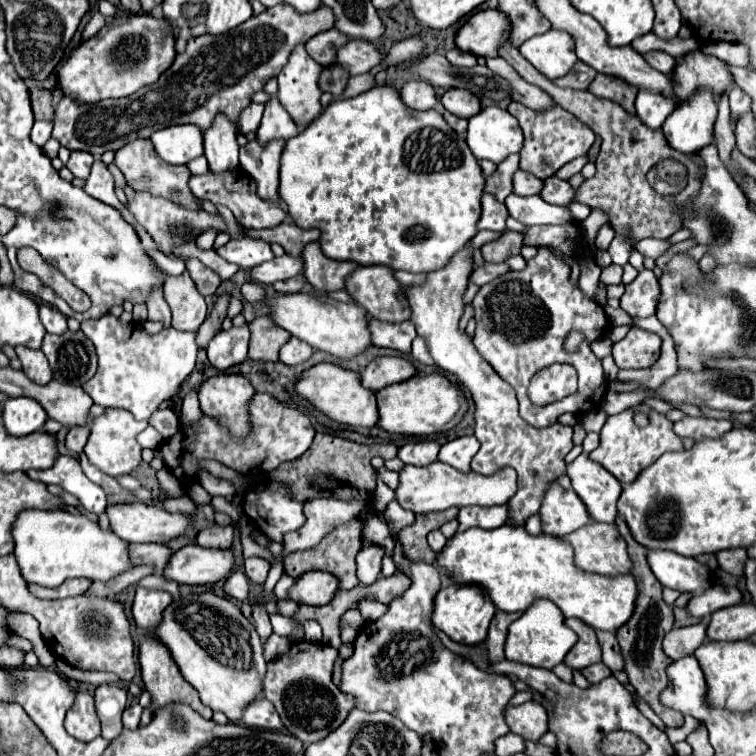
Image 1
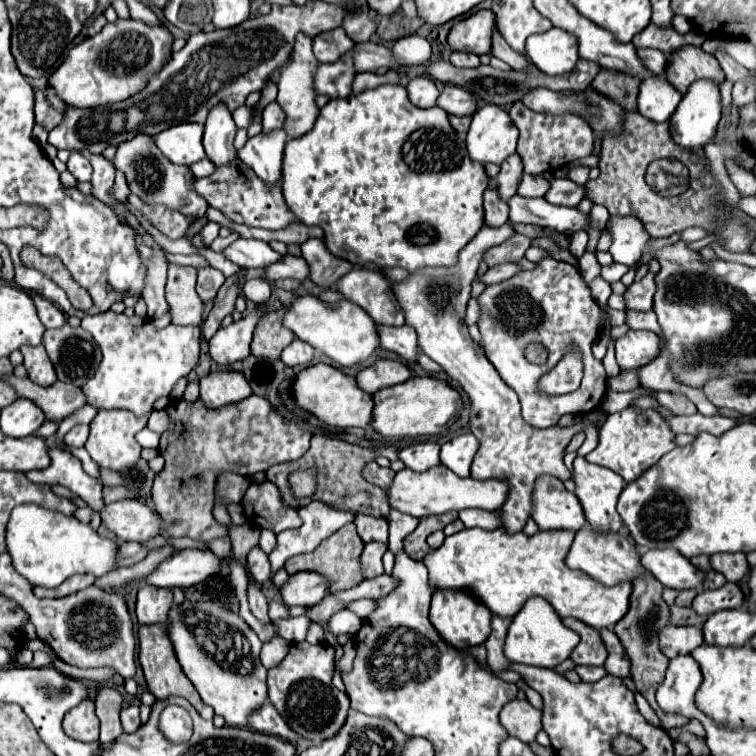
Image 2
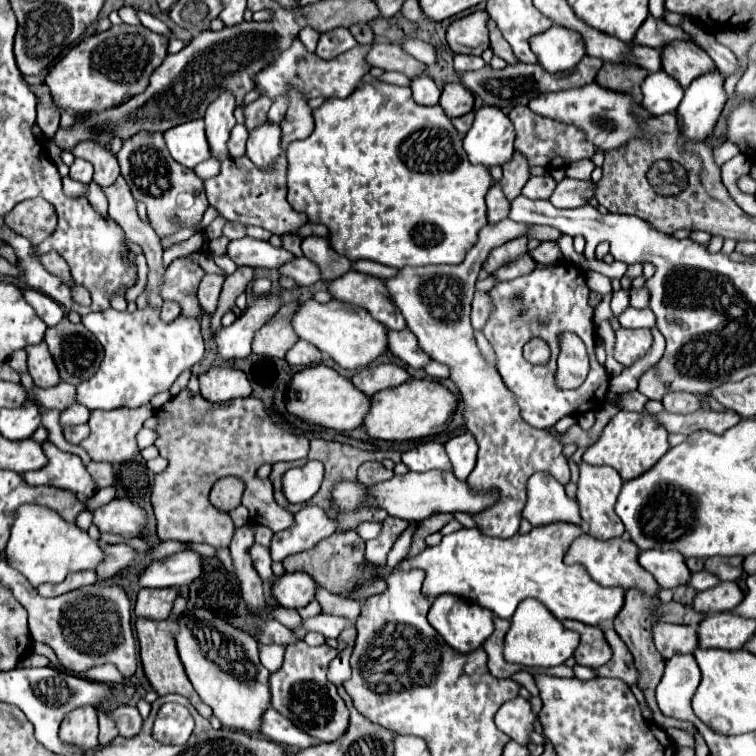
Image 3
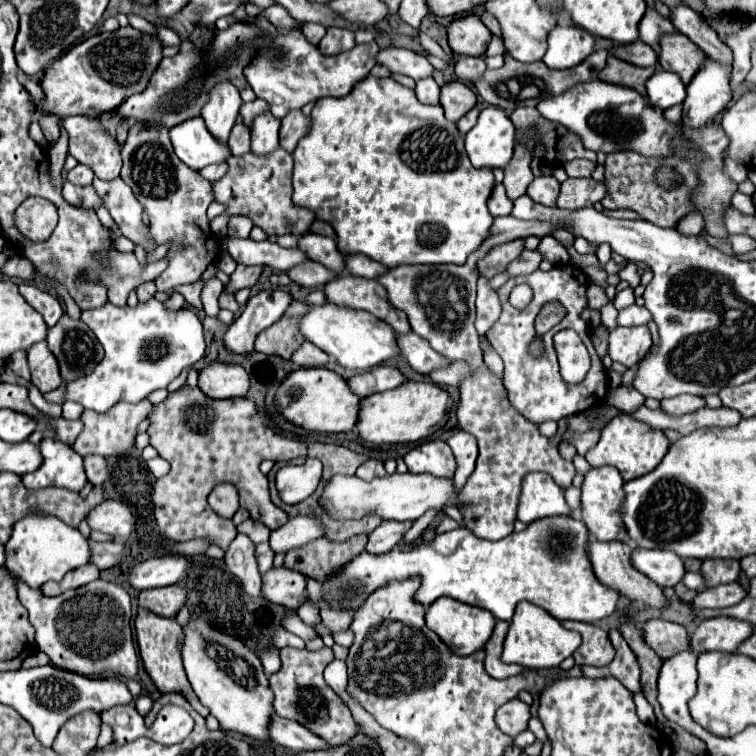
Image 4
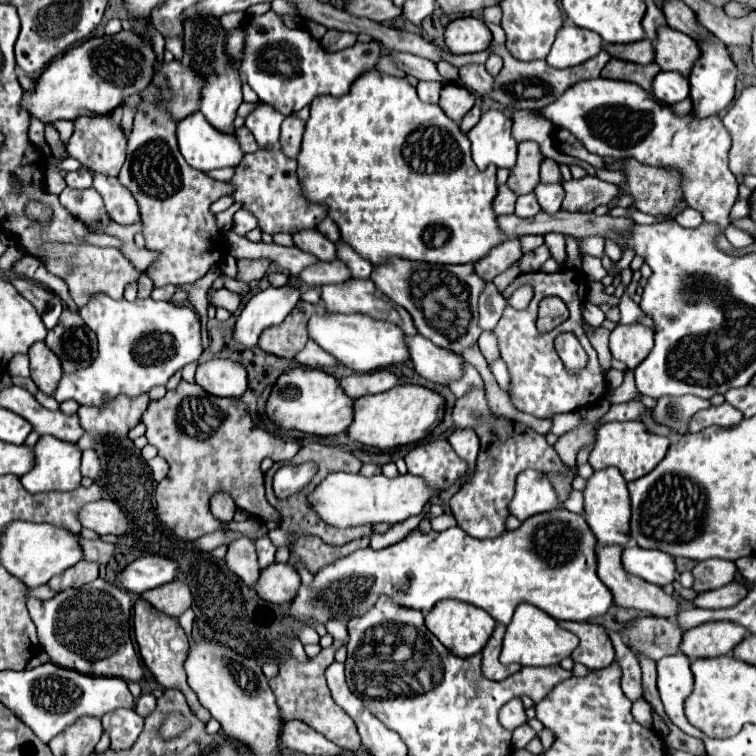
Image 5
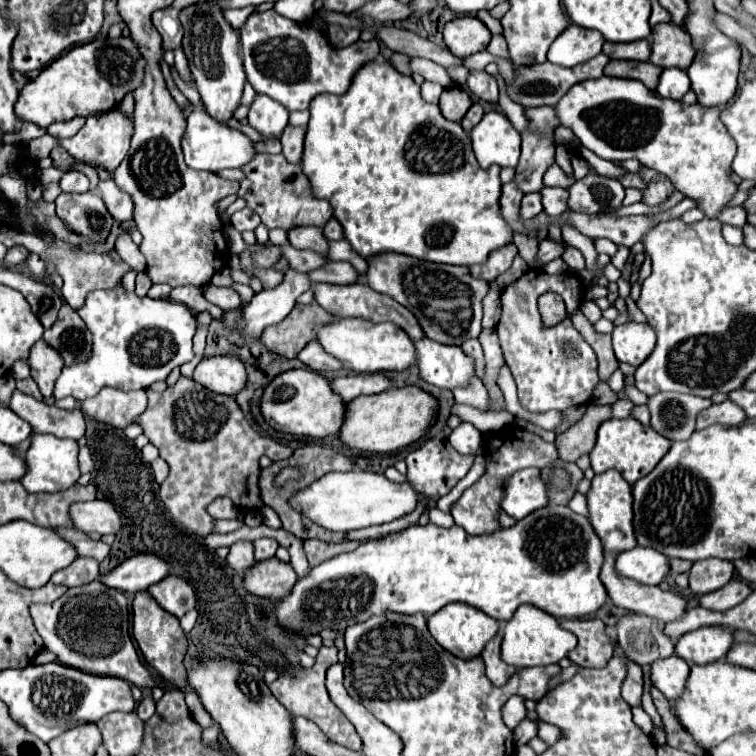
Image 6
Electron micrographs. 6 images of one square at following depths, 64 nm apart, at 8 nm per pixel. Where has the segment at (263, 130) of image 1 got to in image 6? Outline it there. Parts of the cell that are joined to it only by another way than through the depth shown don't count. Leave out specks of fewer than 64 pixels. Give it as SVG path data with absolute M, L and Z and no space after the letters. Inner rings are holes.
M274 10L252 12L240 28L244 70L256 92L270 96L292 110L306 110L316 94L344 94L354 78L354 72L366 62L378 58L378 40L358 40L344 48L332 48L328 38L310 24L288 20Z

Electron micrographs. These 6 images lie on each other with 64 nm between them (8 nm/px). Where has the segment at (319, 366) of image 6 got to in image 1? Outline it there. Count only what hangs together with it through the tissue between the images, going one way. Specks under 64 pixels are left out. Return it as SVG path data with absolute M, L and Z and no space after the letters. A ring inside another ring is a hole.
M290 338L280 350L280 362L288 364L288 366L296 366L296 364L306 362L312 356L312 352L314 350L306 342L302 342L298 338Z

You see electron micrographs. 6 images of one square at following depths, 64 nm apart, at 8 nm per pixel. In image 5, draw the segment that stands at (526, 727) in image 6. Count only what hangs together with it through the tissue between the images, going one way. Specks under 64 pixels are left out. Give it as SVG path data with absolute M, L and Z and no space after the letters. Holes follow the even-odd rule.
M522 724L520 728L514 730L514 738L512 738L512 744L514 748L526 748L526 744L536 736L536 732L528 726L528 724Z

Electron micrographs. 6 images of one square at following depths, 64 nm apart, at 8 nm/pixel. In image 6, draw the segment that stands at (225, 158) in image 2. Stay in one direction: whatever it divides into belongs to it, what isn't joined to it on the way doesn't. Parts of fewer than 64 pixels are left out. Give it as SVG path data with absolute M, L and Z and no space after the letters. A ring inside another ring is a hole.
M200 2L200 4L190 4L188 8L182 8L180 22L184 28L182 50L188 58L192 78L198 86L206 112L214 120L226 122L228 118L232 118L232 112L240 106L242 88L246 82L238 32L226 22L222 8L216 8L216 4L212 2Z

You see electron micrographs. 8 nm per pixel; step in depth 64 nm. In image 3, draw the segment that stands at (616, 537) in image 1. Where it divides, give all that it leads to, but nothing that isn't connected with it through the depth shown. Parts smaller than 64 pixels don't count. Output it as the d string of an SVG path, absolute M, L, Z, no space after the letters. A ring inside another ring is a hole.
M582 534L570 546L568 556L564 558L564 562L566 564L582 564L590 572L590 576L602 586L620 586L624 590L636 588L638 592L642 592L646 596L658 596L660 586L654 584L654 578L644 568L640 568L638 552L640 550L638 550L636 544L632 544L632 540L624 540L624 538L596 540L590 534Z

